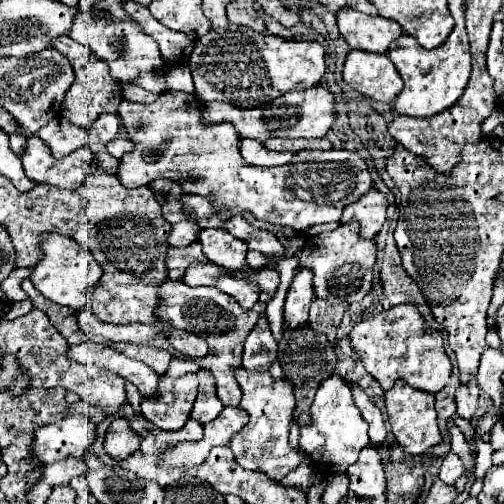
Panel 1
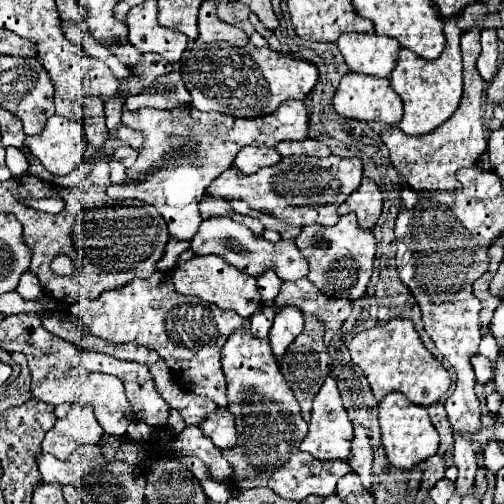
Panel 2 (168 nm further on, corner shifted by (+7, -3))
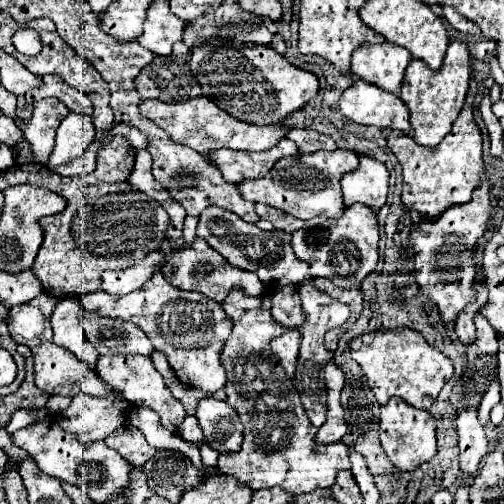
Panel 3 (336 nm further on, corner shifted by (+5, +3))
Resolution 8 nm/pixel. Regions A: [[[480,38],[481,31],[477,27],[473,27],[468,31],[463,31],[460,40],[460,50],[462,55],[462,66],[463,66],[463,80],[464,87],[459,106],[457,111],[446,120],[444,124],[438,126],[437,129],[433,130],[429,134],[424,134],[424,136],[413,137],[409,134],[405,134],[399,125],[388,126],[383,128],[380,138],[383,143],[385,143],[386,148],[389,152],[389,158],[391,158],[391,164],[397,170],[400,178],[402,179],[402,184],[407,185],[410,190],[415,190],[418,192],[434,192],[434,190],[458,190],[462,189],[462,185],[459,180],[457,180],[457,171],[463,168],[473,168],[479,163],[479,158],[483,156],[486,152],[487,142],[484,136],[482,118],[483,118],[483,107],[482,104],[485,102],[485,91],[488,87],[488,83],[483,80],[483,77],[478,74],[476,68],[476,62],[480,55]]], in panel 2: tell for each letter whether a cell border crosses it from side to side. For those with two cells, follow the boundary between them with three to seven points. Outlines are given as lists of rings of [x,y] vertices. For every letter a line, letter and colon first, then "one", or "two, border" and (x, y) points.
A: one

